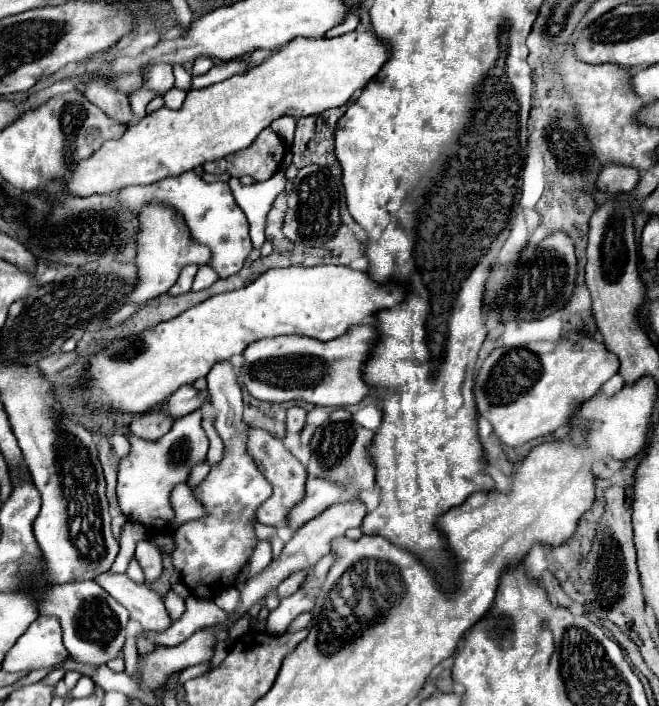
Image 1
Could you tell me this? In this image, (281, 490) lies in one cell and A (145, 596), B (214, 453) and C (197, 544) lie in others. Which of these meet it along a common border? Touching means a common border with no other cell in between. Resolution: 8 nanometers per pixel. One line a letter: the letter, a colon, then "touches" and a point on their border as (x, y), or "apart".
A: apart
B: apart
C: touches (259, 471)

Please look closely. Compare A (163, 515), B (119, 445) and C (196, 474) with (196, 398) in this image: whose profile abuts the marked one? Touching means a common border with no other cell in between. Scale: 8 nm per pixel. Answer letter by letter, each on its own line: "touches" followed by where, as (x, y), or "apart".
A: touches (186, 415)
B: apart
C: apart

